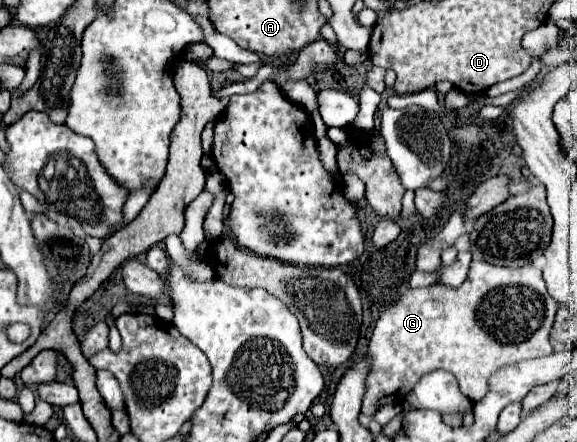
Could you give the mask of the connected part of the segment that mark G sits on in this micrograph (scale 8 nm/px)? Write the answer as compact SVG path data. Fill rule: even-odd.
M472 260L468 270L466 282L450 292L430 292L428 288L408 290L404 298L396 304L388 306L378 318L370 344L368 354L372 356L372 370L366 378L368 392L362 402L362 414L372 418L374 412L386 404L402 404L404 398L410 394L412 386L432 370L448 370L458 380L462 394L478 402L488 392L488 378L504 366L532 360L536 356L552 354L552 346L548 342L554 314L558 310L558 302L548 294L546 282L542 278L542 270L534 266L524 268L500 268L490 266L484 260Z

